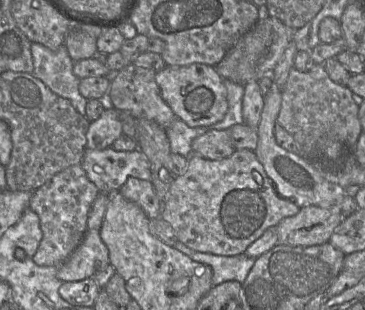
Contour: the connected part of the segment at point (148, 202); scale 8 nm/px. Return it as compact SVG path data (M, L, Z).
M129 177L119 192L138 205L150 220L160 217L163 202L158 199L151 181Z

